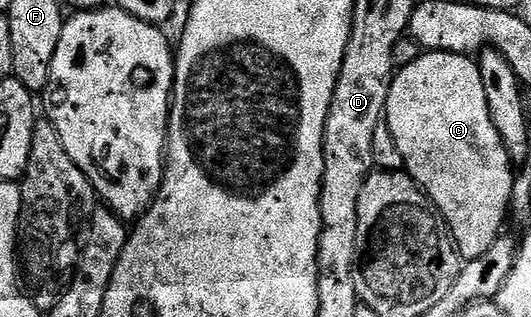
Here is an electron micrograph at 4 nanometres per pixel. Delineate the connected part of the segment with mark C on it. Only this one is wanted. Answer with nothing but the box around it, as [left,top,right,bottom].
[384,51,514,260]

